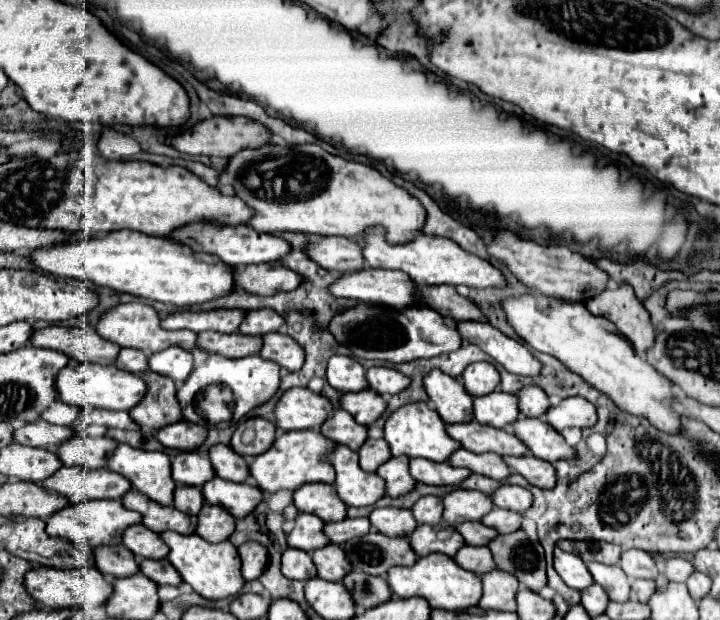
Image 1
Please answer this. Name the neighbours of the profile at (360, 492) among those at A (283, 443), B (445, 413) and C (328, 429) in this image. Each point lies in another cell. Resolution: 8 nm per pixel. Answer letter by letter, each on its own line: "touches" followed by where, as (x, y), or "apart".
A: touches (331, 463)
B: apart
C: touches (347, 446)

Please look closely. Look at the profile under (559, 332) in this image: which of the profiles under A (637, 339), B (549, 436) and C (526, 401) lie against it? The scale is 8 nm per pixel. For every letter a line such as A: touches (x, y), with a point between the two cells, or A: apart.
A: touches (617, 329)
B: apart
C: apart

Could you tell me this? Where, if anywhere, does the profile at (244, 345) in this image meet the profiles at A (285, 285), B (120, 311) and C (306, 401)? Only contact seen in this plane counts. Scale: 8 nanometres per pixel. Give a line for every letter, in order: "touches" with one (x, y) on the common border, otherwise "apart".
A: apart
B: touches (197, 342)
C: apart

